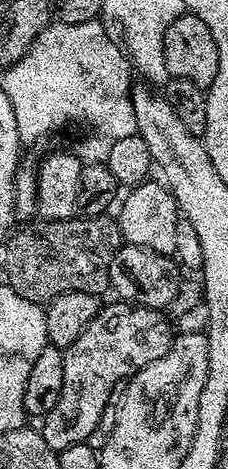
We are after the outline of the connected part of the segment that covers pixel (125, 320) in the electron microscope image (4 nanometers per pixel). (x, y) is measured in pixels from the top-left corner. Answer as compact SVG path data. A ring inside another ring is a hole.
M129 302L117 303L107 308L106 305L99 307L96 318L88 322L80 338L62 353L64 386L60 386L56 406L52 406L40 425L44 442L48 442L53 452L60 453L68 450L68 446L84 444L92 430L96 430L96 422L100 422L100 414L104 414L112 390L135 376L144 366L156 362L156 358L164 358L172 346L176 332L170 329L171 321L165 311Z

